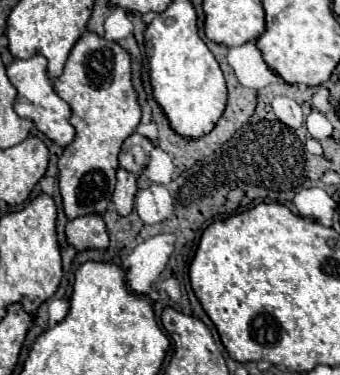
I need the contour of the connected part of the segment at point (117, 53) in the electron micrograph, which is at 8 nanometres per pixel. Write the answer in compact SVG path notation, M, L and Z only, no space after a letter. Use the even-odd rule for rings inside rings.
M83 33L69 53L61 77L53 81L57 95L69 103L69 123L75 127L75 139L63 149L57 161L59 189L67 219L81 215L103 215L111 203L115 187L117 155L123 141L135 131L141 121L141 107L131 85L129 53L105 37Z

